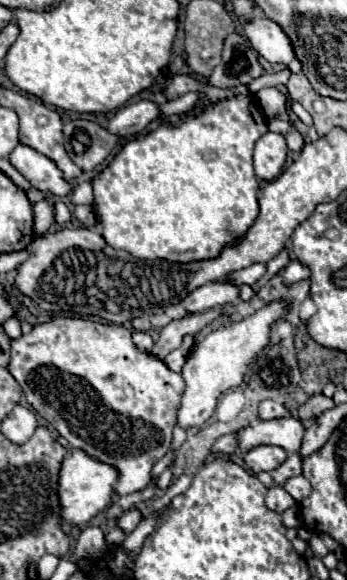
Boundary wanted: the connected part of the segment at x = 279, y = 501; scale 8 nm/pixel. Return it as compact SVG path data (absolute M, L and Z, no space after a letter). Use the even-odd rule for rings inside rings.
M274 486L268 490L266 494L266 506L278 514L282 514L284 510L288 510L290 506L294 506L294 498L282 488L282 486Z

